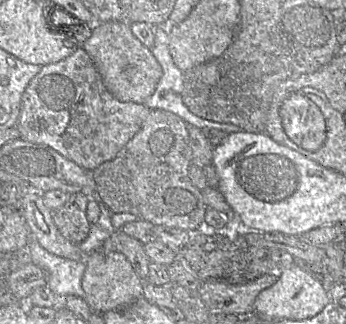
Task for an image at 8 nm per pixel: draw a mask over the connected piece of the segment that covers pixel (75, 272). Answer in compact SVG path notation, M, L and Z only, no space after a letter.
M30 237L28 246L31 262L47 275L47 286L57 297L57 308L65 307L64 299L68 295L85 299L82 288L82 278L86 269L84 263L48 252L33 237Z

